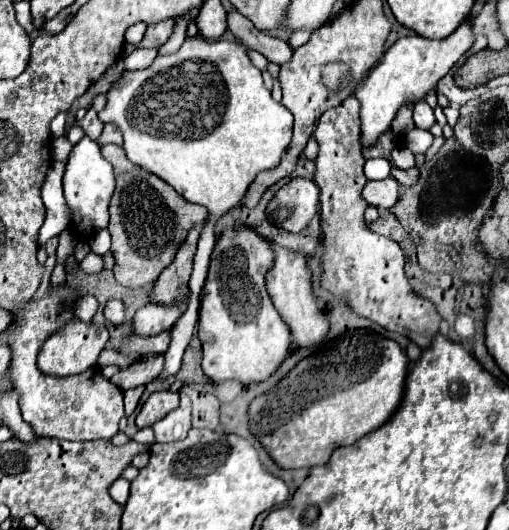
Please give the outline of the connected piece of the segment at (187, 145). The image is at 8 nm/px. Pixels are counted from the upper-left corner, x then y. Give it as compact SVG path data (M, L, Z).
M197 36L187 38L177 54L157 56L145 70L125 70L123 84L111 88L107 106L99 112L99 118L121 128L123 148L131 162L151 170L185 200L209 212L189 280L189 306L171 328L171 346L163 354L165 364L157 376L157 380L165 380L179 372L183 352L189 346L197 322L199 294L215 246L215 224L241 202L259 172L279 164L291 142L293 116L283 104L275 102L271 90L265 88L261 70L257 70L247 56L247 46L227 40L209 42Z

